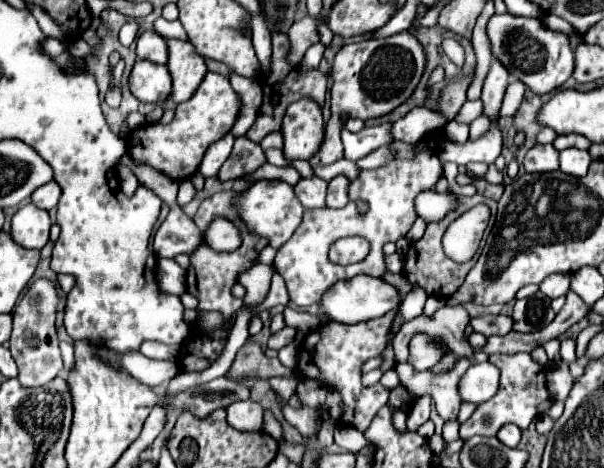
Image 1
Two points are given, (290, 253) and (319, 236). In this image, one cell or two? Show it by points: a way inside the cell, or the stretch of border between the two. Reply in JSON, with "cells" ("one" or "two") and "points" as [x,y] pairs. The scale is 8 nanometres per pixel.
{"cells":"one","points":[[304,243]]}

